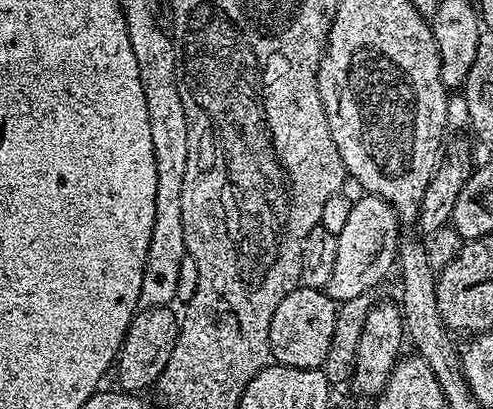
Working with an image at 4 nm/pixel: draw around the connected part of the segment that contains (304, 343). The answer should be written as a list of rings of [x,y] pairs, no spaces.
[[[299,285],[297,290],[288,292],[276,312],[272,316],[272,328],[270,329],[270,352],[273,361],[280,366],[291,366],[292,368],[304,368],[305,370],[316,370],[322,367],[328,356],[328,348],[332,345],[332,328],[336,328],[336,316],[338,306],[333,298],[326,293],[325,289],[314,289],[312,287]]]

